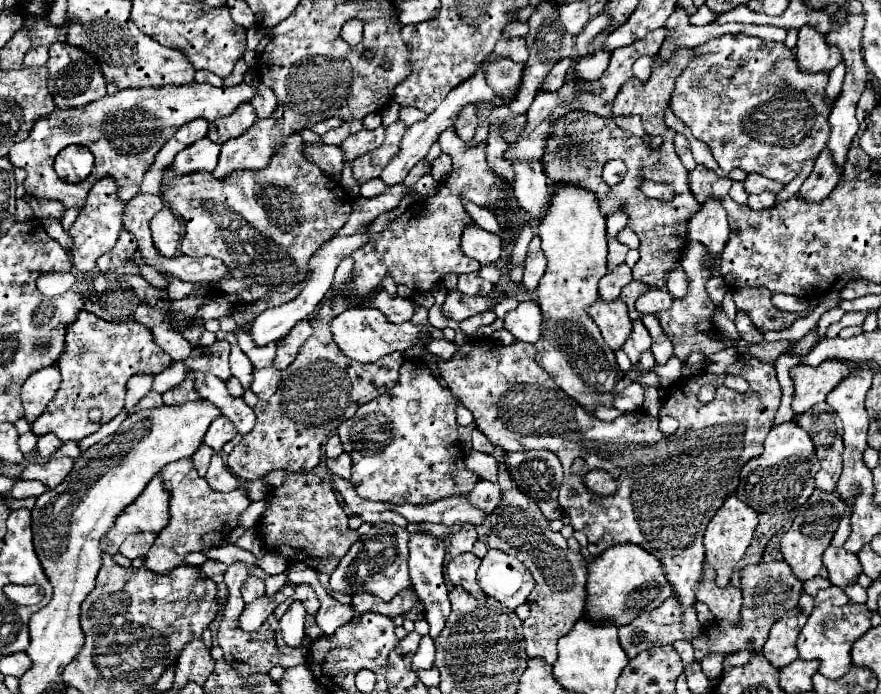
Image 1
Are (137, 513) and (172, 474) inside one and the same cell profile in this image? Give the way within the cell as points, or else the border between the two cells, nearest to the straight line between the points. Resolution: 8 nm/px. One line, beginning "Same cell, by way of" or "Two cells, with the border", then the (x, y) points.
Two cells, with the border (157, 535), (168, 526), (170, 521), (169, 492), (164, 488), (159, 475)

